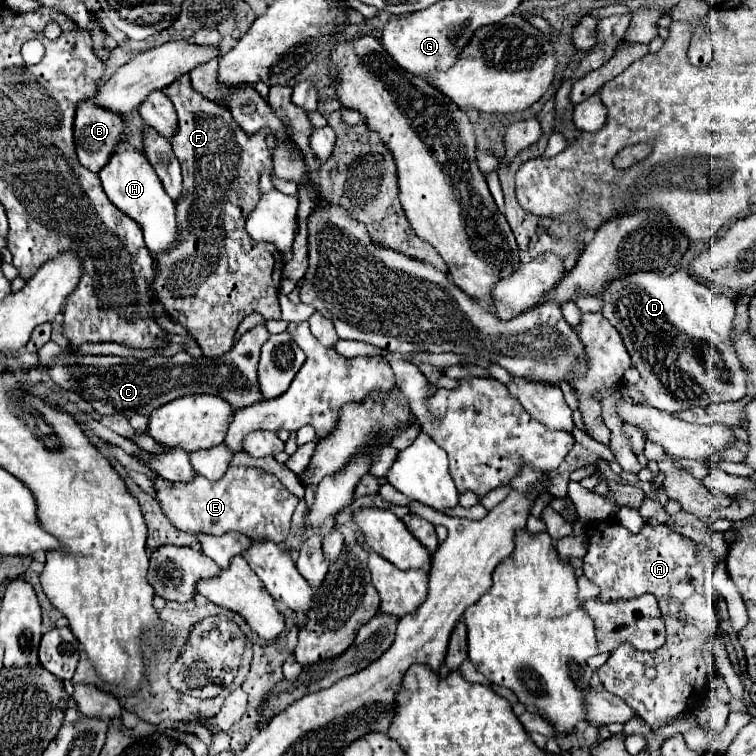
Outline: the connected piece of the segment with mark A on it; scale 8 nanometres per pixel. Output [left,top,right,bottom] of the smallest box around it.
[584,521,720,729]

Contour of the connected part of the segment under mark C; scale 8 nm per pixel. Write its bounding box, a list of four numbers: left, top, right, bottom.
[38,325,270,415]

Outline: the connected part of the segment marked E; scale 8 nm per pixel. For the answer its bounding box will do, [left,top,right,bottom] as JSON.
[154,467,298,545]

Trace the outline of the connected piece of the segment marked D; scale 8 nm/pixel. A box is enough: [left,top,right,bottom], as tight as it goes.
[602,271,746,413]

